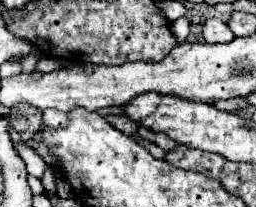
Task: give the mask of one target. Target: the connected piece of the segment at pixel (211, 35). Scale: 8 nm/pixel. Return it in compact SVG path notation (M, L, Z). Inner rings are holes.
M210 18L204 24L204 40L208 44L222 44L222 42L230 42L234 38L232 30L228 28L228 24L224 24L218 18Z

